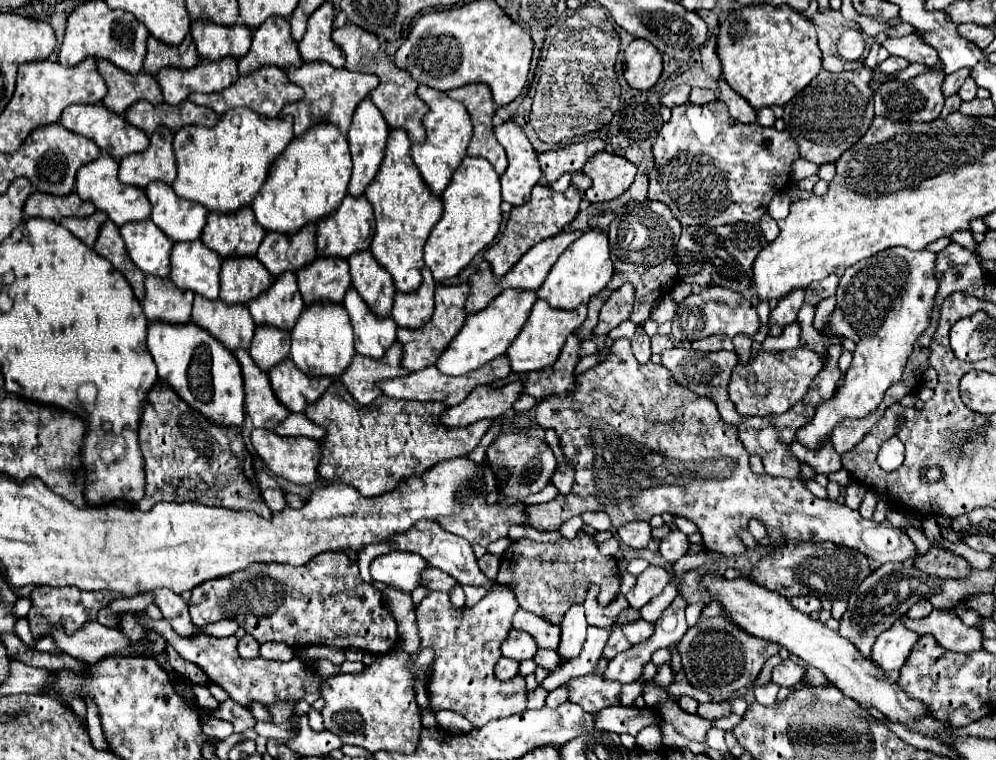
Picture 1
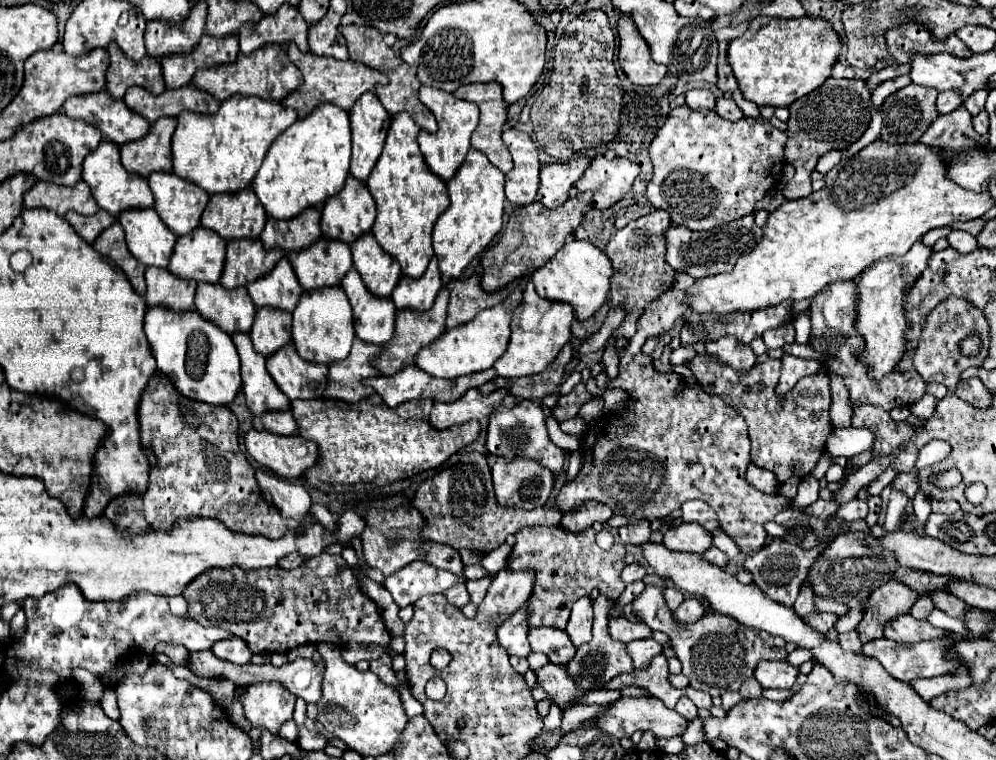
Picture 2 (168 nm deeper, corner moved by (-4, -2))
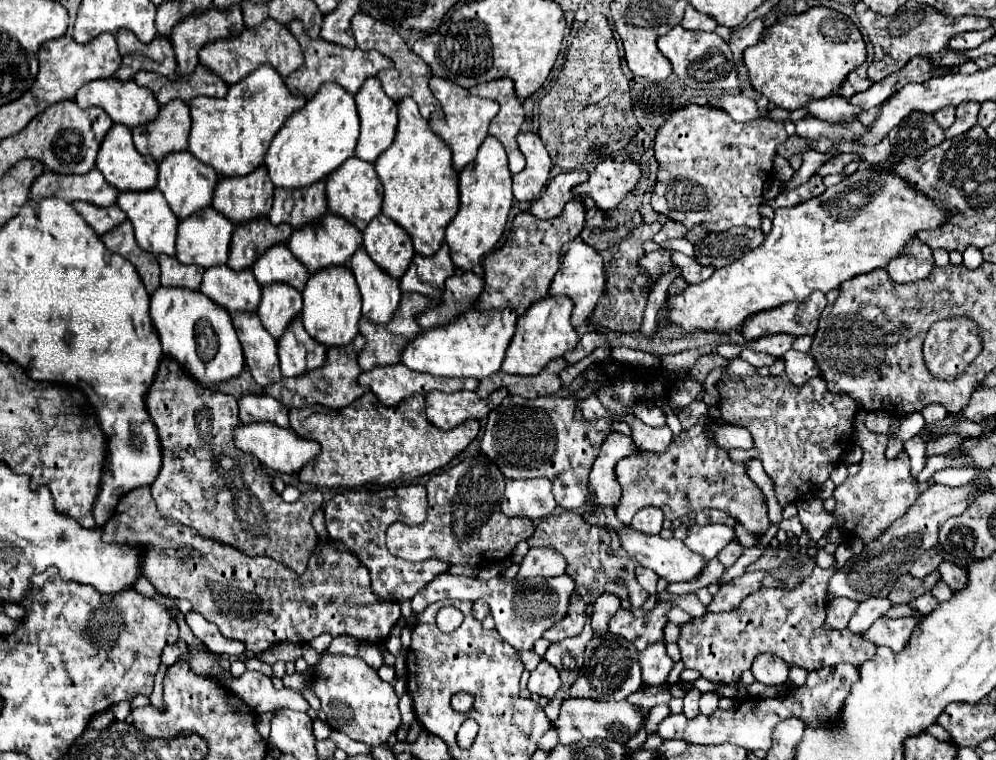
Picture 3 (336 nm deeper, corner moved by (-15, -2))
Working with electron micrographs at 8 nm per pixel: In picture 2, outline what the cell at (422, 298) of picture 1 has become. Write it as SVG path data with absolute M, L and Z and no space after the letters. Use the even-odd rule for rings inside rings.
M432 257L426 273L418 279L400 277L396 289L392 291L392 301L396 309L418 309L426 311L432 307L438 291L442 289L442 277L438 271L438 259Z

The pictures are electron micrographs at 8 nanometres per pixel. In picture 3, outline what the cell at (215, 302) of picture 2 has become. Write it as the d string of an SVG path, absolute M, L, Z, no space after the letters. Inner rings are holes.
M227 265L205 271L201 293L229 313L255 311L261 303L261 287L253 273L231 273Z

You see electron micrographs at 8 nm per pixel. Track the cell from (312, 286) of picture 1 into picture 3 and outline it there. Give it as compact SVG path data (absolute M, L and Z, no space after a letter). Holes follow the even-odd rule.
M327 213L325 217L315 221L315 225L307 225L307 229L295 229L291 235L291 245L287 247L313 275L327 267L347 265L361 245L363 245L363 235L353 225L347 225L347 221L339 221L339 217L331 217L331 213Z

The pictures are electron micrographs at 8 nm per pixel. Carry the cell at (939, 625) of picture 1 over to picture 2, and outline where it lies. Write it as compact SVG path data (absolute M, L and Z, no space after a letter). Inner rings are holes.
M900 615L884 625L884 637L896 643L918 643L942 637L942 629L932 627L928 621L916 621L912 615Z

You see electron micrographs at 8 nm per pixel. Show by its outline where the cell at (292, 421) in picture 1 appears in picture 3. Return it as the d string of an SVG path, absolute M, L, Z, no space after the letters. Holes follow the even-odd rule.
M243 395L239 399L239 417L243 423L271 421L279 427L289 427L289 407L269 395Z

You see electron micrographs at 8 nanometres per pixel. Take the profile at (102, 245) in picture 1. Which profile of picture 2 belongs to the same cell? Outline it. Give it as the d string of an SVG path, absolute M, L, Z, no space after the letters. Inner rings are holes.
M114 223L104 233L100 233L100 237L92 243L92 247L96 247L96 251L102 253L104 257L112 259L126 273L126 277L130 279L138 295L146 293L146 283L144 283L146 267L130 255L126 241L124 241L124 229L120 223Z

